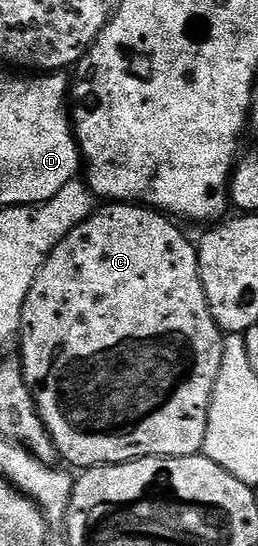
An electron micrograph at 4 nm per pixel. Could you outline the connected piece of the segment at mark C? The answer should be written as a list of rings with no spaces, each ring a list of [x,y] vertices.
[[[106,203],[103,206],[103,209],[101,206],[91,213],[58,242],[28,291],[22,308],[20,330],[20,364],[22,373],[26,376],[26,385],[34,396],[39,417],[54,439],[57,456],[61,460],[63,457],[67,461],[67,466],[79,465],[79,470],[85,471],[94,469],[97,465],[119,465],[125,461],[134,461],[138,457],[192,457],[201,454],[202,444],[206,438],[206,416],[210,410],[214,384],[222,366],[224,334],[212,319],[206,302],[198,270],[198,251],[195,242],[190,242],[174,226],[177,224],[169,216],[149,207],[143,207],[138,203]]]

